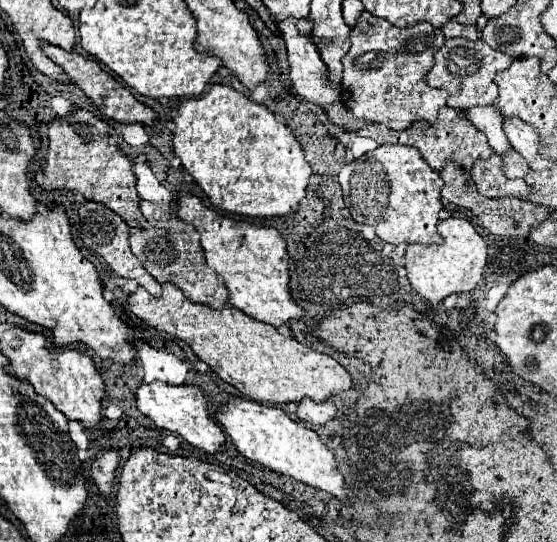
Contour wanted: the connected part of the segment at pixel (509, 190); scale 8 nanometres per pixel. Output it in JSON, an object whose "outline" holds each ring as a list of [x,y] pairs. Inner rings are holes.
{"outline":[[[491,154],[487,160],[477,160],[471,178],[477,186],[477,190],[483,196],[489,198],[501,198],[501,196],[523,196],[529,194],[529,186],[521,180],[507,180],[501,172],[501,156]]]}

